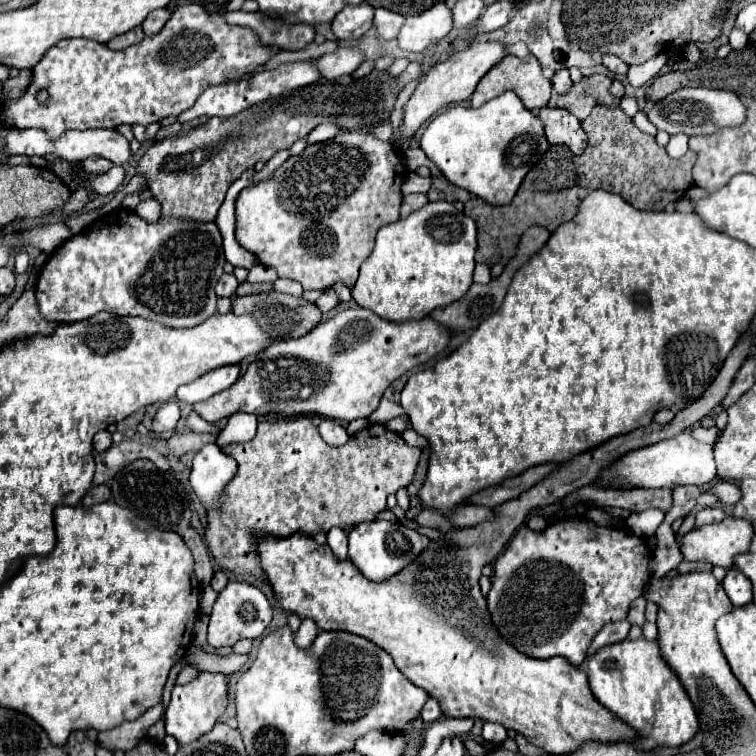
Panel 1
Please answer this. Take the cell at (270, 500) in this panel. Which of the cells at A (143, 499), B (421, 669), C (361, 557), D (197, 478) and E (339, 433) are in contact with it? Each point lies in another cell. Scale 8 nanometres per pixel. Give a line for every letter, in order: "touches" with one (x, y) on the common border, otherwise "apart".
A: touches (208, 550)
B: touches (275, 537)
C: touches (359, 524)
D: touches (230, 479)
E: touches (330, 444)

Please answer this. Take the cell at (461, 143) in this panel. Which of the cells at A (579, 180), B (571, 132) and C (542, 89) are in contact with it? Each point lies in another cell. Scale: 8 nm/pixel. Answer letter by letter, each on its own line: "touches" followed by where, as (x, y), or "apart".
A: touches (518, 187)
B: touches (542, 126)
C: touches (501, 94)

